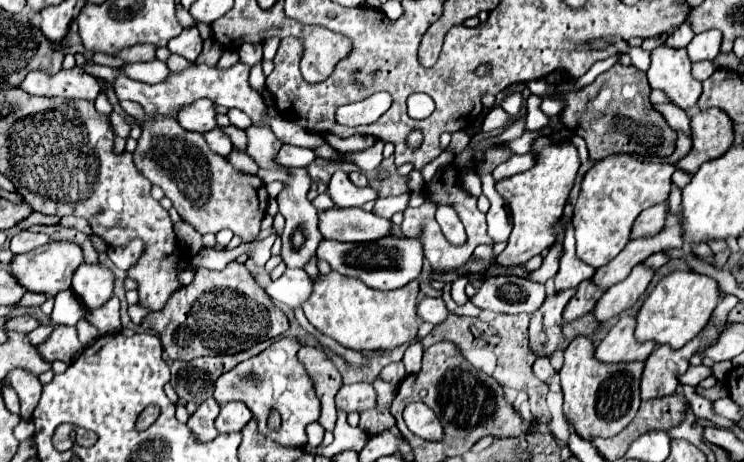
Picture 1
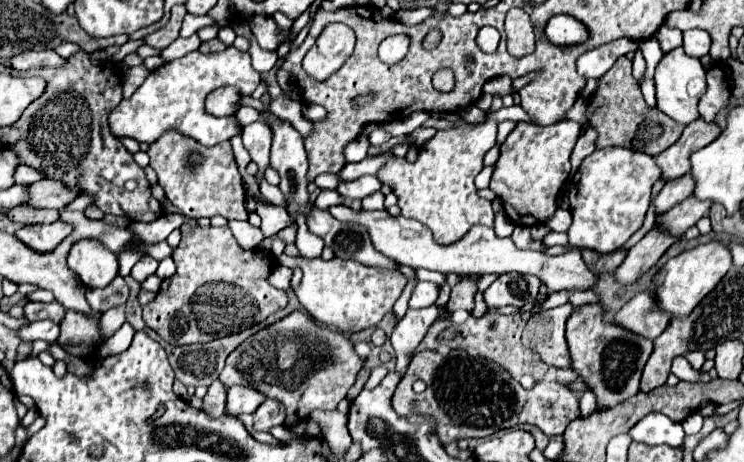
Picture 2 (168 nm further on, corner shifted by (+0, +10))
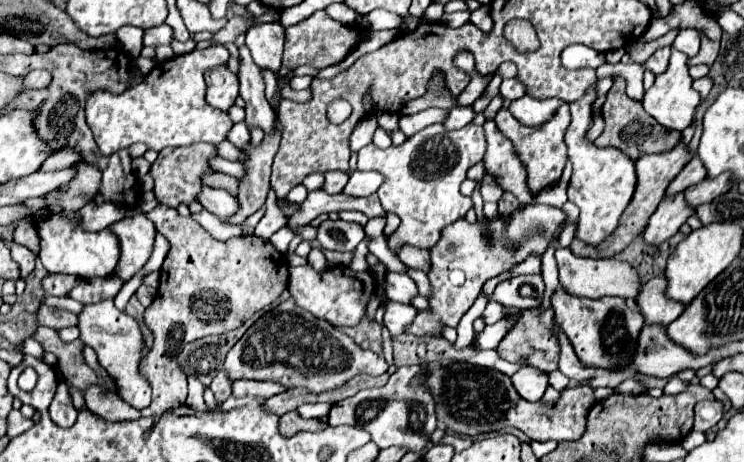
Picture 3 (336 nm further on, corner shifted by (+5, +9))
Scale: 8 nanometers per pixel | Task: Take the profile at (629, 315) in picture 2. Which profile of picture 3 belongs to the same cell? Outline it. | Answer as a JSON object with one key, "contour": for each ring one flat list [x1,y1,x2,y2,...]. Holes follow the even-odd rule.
{"contour":[[664,275,652,277,636,297,636,303,640,307,640,313,644,315,644,321,650,323,662,323,670,325,686,307,680,305,680,301,672,301,670,297,664,297,664,289,668,287,668,281]]}

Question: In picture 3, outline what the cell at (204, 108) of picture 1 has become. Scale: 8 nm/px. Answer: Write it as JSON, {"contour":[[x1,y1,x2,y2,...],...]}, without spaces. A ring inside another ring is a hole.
{"contour":[[222,65,210,71,206,83,208,83,206,101,220,111,228,111,238,97,238,75,230,71,226,65]]}

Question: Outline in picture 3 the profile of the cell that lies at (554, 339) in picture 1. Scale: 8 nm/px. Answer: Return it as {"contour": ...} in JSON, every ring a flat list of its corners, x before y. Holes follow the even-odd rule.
{"contour":[[560,331,560,349,562,349,562,353,560,353,560,363,558,363,558,367,560,367,560,371,562,371,564,375,568,375,568,377,570,377,572,381,576,381,578,385,582,385,582,383,586,383,586,381,590,381,590,379,594,377,596,367,588,367,588,365,584,365,584,363,576,357,576,353,574,353,568,337,566,337,562,331]]}

